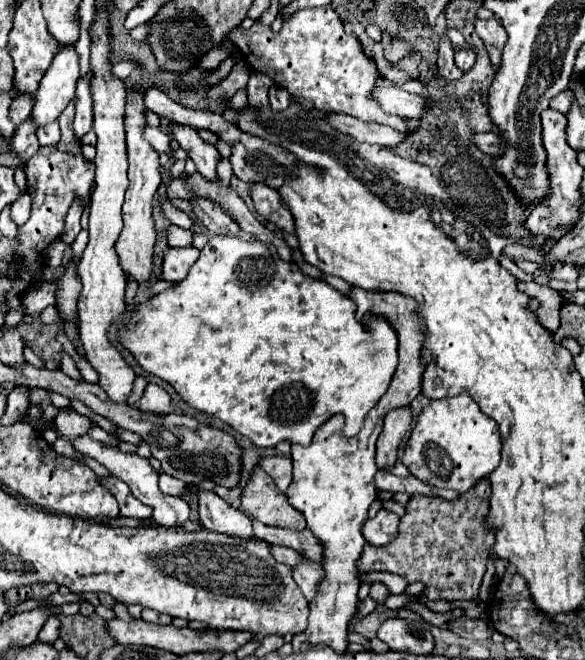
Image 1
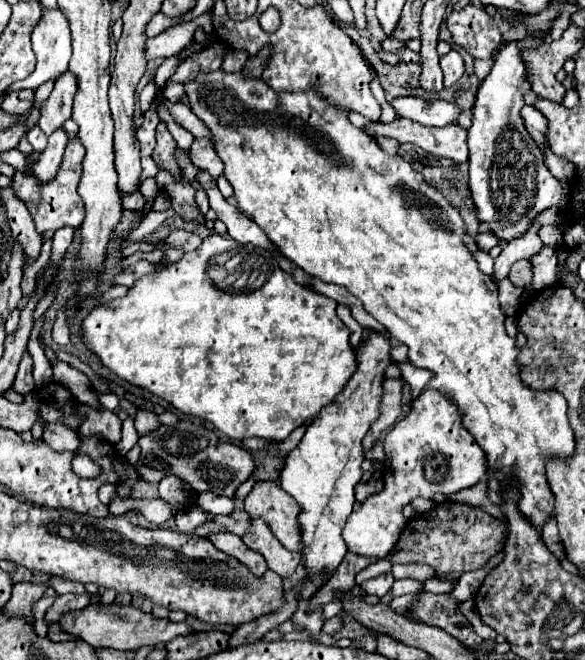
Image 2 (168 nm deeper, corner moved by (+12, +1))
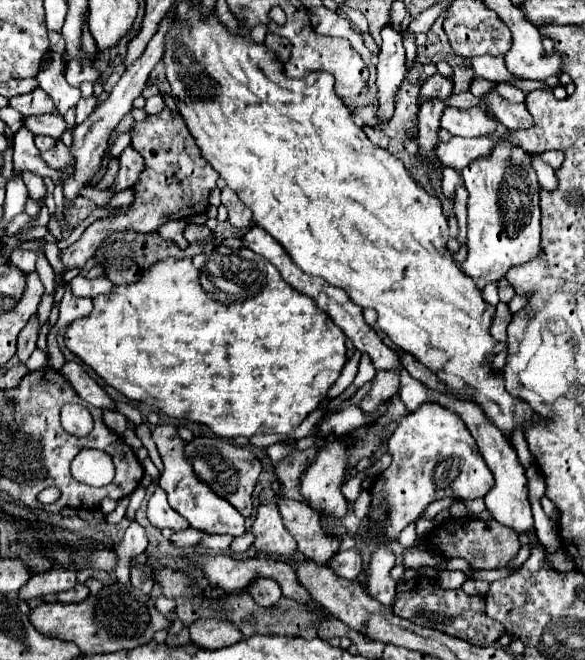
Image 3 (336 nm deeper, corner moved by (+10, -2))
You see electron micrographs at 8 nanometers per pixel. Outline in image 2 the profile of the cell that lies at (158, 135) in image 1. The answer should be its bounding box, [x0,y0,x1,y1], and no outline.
[156,166,206,226]

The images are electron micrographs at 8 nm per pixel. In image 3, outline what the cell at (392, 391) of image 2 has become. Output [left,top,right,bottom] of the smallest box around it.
[360,371,400,411]

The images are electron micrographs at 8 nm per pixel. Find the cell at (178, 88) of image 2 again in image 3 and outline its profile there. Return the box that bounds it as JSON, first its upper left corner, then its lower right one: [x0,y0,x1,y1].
[144,95,166,115]

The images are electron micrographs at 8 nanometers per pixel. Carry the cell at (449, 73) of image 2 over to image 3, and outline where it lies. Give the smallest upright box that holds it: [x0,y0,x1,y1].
[418,73,452,105]

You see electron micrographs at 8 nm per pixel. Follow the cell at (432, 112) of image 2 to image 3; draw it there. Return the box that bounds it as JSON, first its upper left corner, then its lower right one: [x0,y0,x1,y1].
[442,105,498,137]

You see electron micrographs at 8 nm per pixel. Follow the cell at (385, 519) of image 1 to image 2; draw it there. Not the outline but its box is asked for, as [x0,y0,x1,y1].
[344,390,486,558]

